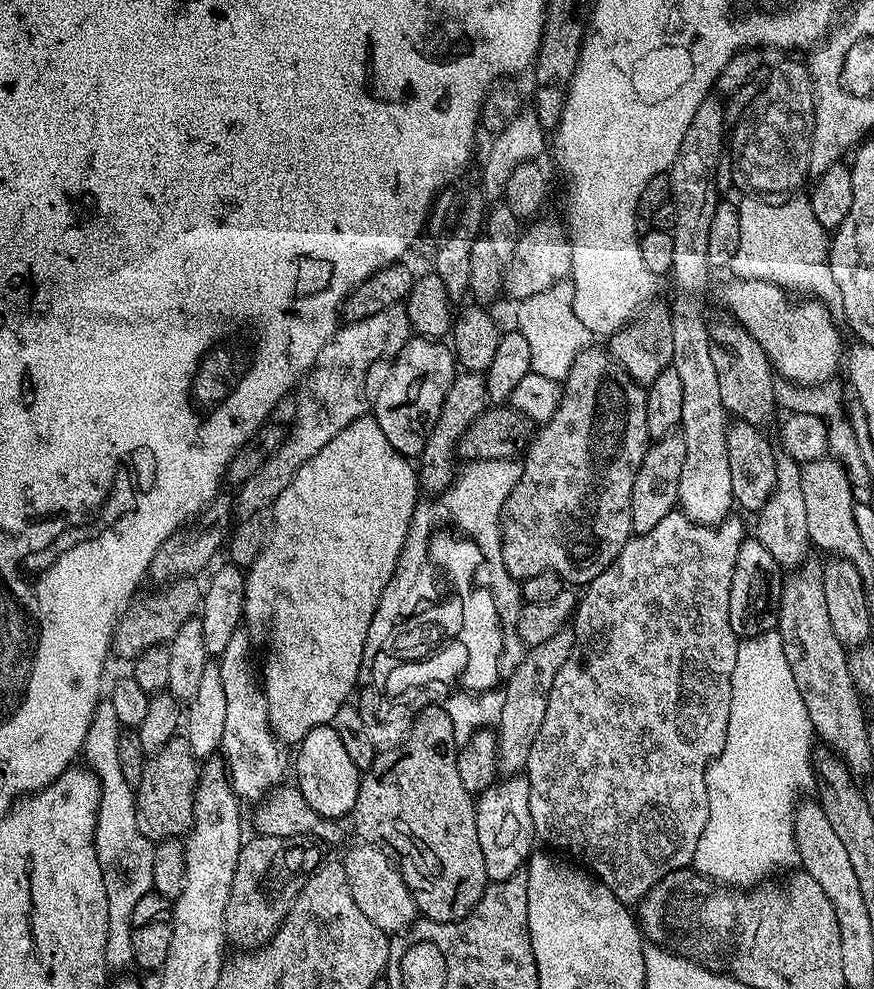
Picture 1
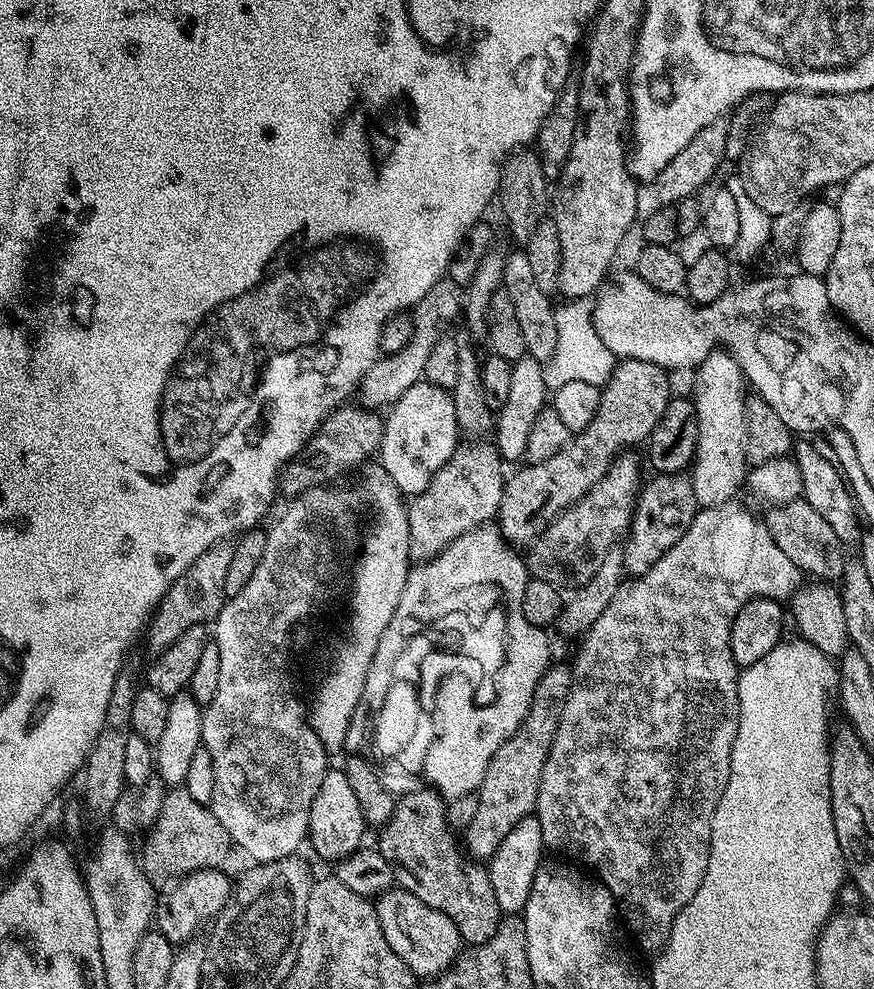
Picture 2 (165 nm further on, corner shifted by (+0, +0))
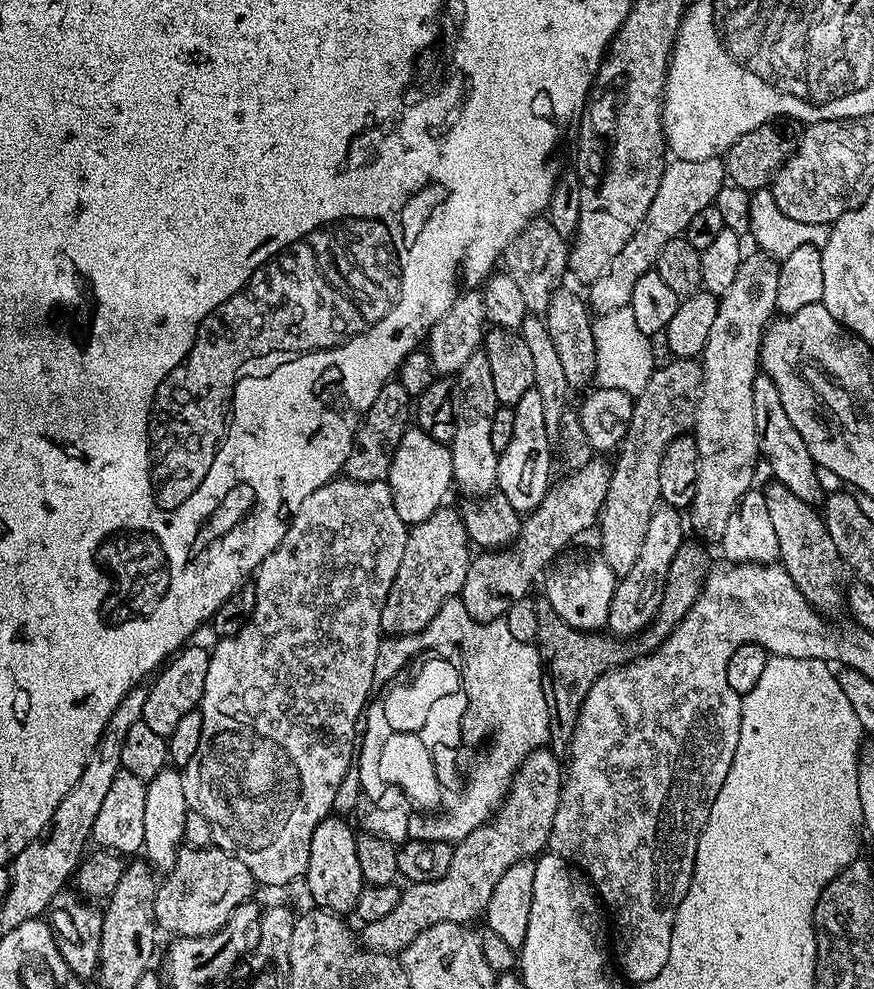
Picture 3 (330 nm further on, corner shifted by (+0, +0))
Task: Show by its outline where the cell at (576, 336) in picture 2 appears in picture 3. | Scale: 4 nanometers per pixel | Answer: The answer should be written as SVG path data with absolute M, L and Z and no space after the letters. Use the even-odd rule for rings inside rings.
M631 307L599 315L593 319L592 333L596 351L595 383L601 388L622 390L633 398L639 396L642 390L646 390L646 382L650 382L656 371L658 359L652 353L653 341L642 334L642 330L638 330L638 322L634 319Z

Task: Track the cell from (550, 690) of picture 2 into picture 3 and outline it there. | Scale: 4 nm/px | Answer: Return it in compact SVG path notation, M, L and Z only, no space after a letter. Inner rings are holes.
M547 747L531 752L517 767L508 795L492 819L466 834L466 838L453 847L450 870L434 882L408 884L401 891L398 906L394 906L386 918L363 925L363 947L369 952L399 954L422 934L422 930L438 922L467 925L475 916L483 917L490 894L494 894L494 886L498 886L498 878L518 862L532 860L548 848L564 778L562 760L557 753Z

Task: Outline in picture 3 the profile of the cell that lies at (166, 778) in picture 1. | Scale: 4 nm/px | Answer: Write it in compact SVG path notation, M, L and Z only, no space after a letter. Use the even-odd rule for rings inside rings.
M181 847L176 861L166 875L159 881L154 898L154 914L157 925L168 932L172 932L173 937L177 936L215 936L217 932L223 932L226 922L238 910L240 904L245 904L247 900L253 899L258 885L250 870L241 868L240 863L228 853L218 847L210 848L190 848Z

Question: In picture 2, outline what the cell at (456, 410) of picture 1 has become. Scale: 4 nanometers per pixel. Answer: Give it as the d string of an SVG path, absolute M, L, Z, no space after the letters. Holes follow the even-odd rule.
M464 442L430 478L422 494L411 497L408 504L410 544L408 555L413 561L427 562L462 534L473 532L497 515L506 479L500 451L492 442Z

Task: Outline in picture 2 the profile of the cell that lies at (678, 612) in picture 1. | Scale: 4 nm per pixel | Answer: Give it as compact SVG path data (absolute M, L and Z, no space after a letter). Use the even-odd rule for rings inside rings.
M736 503L719 504L713 508L701 507L690 522L686 534L682 534L682 538L678 538L678 542L674 542L674 546L670 546L670 550L666 550L666 554L662 554L662 558L658 558L658 562L646 570L646 574L620 583L614 598L610 598L610 606L598 614L590 630L584 633L579 641L580 649L576 652L576 664L571 665L572 689L566 698L566 706L562 710L546 766L542 766L542 782L538 782L534 815L542 826L545 849L549 853L561 852L564 855L561 857L591 870L595 879L605 884L616 899L623 927L625 924L632 931L633 938L651 954L659 953L667 944L674 918L682 906L694 898L698 886L702 886L710 854L714 810L730 778L730 758L740 721L738 667L730 646L732 623L738 612L756 597L792 598L802 584L800 569L794 566L794 562L790 562L790 558L786 558L786 554L782 554L767 523L761 517L759 520L750 509Z

